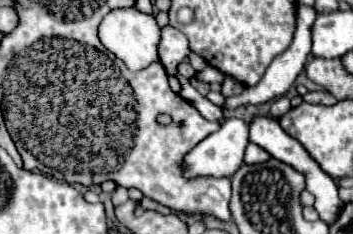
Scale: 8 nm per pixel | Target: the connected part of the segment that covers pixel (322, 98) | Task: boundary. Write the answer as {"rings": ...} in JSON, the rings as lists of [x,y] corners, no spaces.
{"rings":[[[308,92],[306,96],[304,96],[304,100],[306,102],[312,102],[312,104],[334,104],[336,100],[334,100],[334,96],[332,94],[328,94],[328,92]]]}

